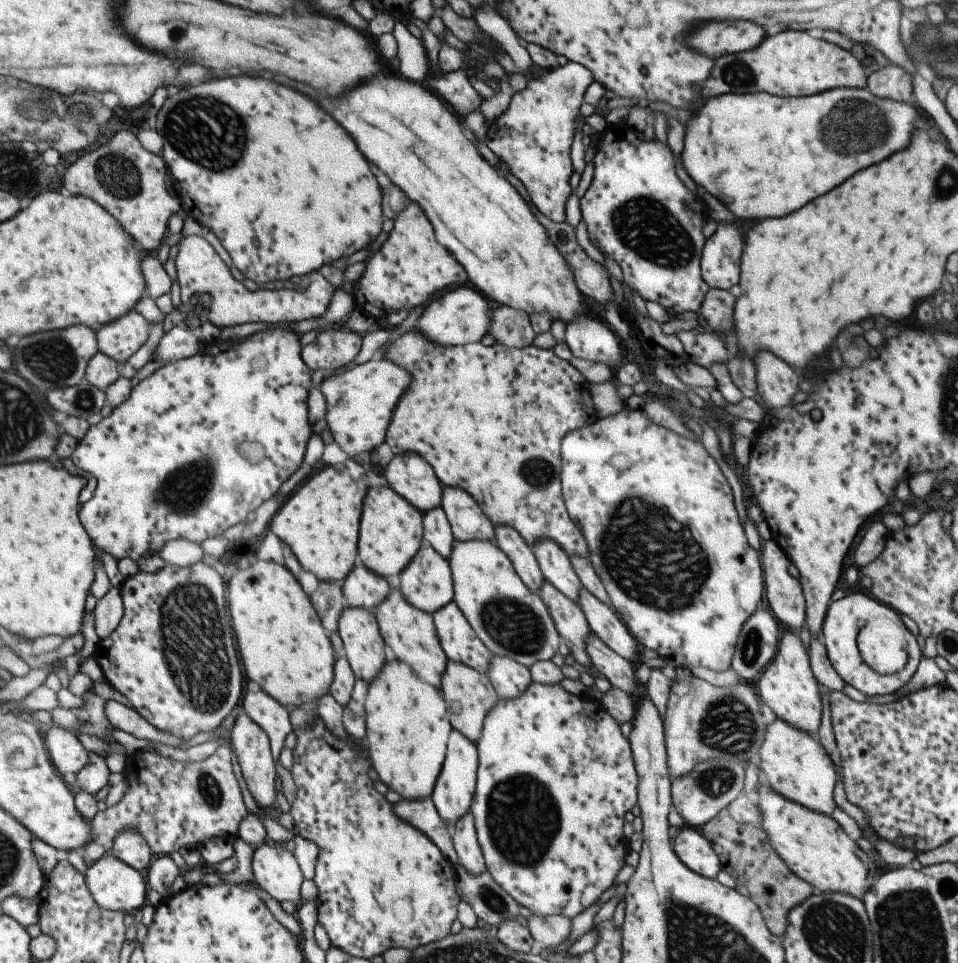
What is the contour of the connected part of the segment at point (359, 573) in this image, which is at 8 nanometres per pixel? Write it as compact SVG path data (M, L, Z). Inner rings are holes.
M362 565L349 573L342 588L347 598L347 606L375 610L392 593L393 584L394 582L383 575L377 575L374 570Z

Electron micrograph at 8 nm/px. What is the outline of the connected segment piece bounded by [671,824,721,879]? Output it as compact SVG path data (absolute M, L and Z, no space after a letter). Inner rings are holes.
M684 824L671 843L673 852L689 870L705 878L715 879L721 870L720 862L701 832Z

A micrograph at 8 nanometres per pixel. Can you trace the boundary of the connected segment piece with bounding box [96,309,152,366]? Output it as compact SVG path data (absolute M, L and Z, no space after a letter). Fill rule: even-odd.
M136 309L96 331L101 352L123 366L147 341L152 324Z

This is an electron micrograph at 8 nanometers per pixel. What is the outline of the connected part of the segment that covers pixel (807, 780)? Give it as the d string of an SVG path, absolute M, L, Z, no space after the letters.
M775 717L766 726L756 762L761 770L760 781L764 781L777 794L821 814L830 815L836 807L832 797L836 780L833 762L825 748L808 732Z

